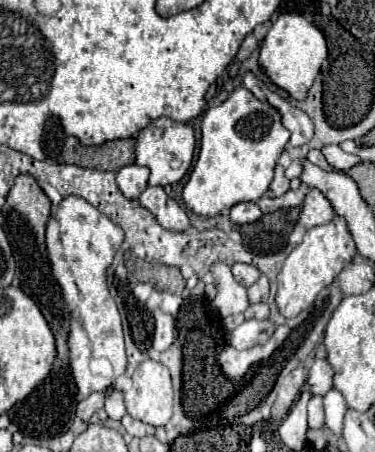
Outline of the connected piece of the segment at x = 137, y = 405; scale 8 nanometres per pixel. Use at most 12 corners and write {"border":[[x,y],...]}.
{"border":[[139,364],[125,406],[135,420],[165,426],[173,410],[169,370]]}

